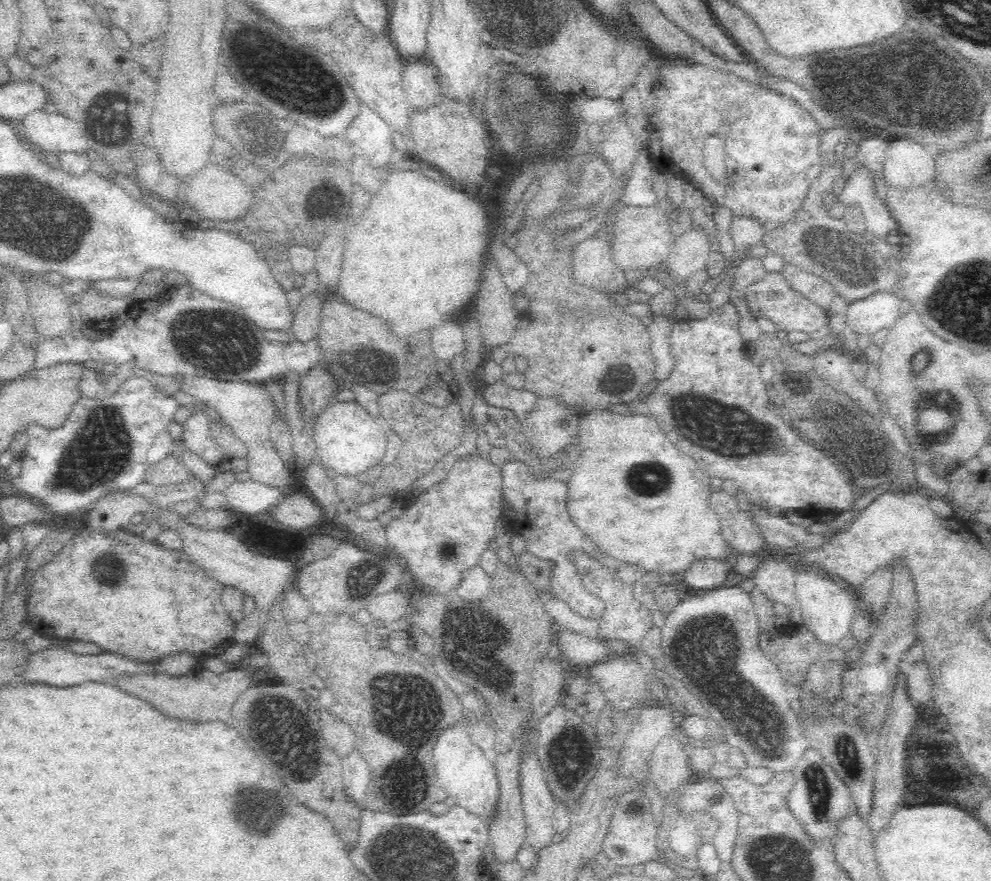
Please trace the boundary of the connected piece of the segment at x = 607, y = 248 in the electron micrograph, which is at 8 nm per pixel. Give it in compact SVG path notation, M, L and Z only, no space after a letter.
M588 238L576 246L574 274L580 282L598 290L616 292L626 286L624 274L612 262L610 238Z

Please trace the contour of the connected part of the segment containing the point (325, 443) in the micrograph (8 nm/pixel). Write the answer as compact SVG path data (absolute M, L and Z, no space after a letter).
M332 400L324 412L320 411L312 422L313 442L316 448L314 456L318 456L326 468L334 468L336 472L362 472L382 460L388 441L386 434L392 432L389 426L386 420L383 420L382 424L376 424L376 420L370 414L366 414L358 404Z

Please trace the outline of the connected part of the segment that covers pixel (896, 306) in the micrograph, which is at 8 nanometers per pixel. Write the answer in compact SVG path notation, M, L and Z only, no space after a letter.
M874 292L848 308L848 326L856 332L876 332L894 324L900 314L900 298L892 292Z

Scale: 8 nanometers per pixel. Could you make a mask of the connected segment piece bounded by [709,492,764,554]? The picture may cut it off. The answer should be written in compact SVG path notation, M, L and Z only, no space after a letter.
M712 494L709 506L720 518L721 529L730 551L737 554L755 554L763 549L762 539L756 533L749 512L742 512L728 494Z

